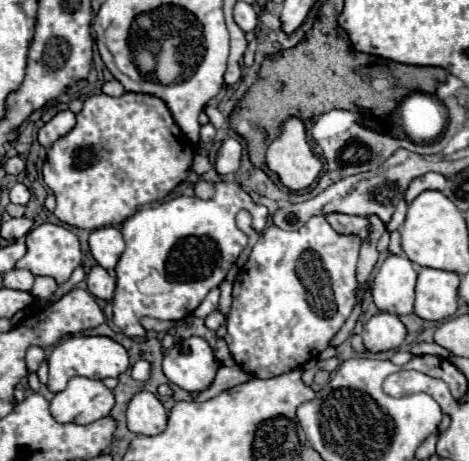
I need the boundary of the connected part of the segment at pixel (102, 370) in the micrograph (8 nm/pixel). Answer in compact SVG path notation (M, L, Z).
M70 336L70 338L64 338L58 346L54 346L54 350L48 356L48 384L46 386L50 392L56 394L56 392L62 392L68 380L74 376L84 376L92 380L104 380L108 376L118 378L128 368L130 368L128 354L118 342L104 336Z

